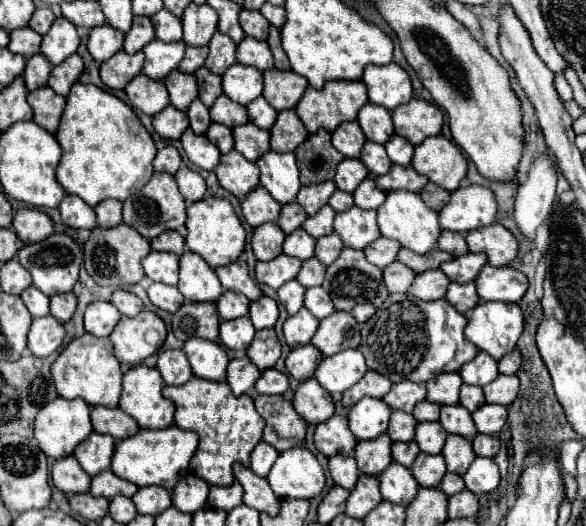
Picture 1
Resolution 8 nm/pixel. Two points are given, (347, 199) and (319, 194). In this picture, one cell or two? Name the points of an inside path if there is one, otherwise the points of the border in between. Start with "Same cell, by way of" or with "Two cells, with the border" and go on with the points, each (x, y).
Two cells, with the border (328, 205), (329, 198), (336, 189)

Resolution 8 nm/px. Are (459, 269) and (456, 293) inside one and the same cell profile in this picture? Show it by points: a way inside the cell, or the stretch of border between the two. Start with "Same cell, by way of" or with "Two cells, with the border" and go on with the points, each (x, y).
Two cells, with the border (450, 281), (459, 284), (468, 284), (474, 282)

